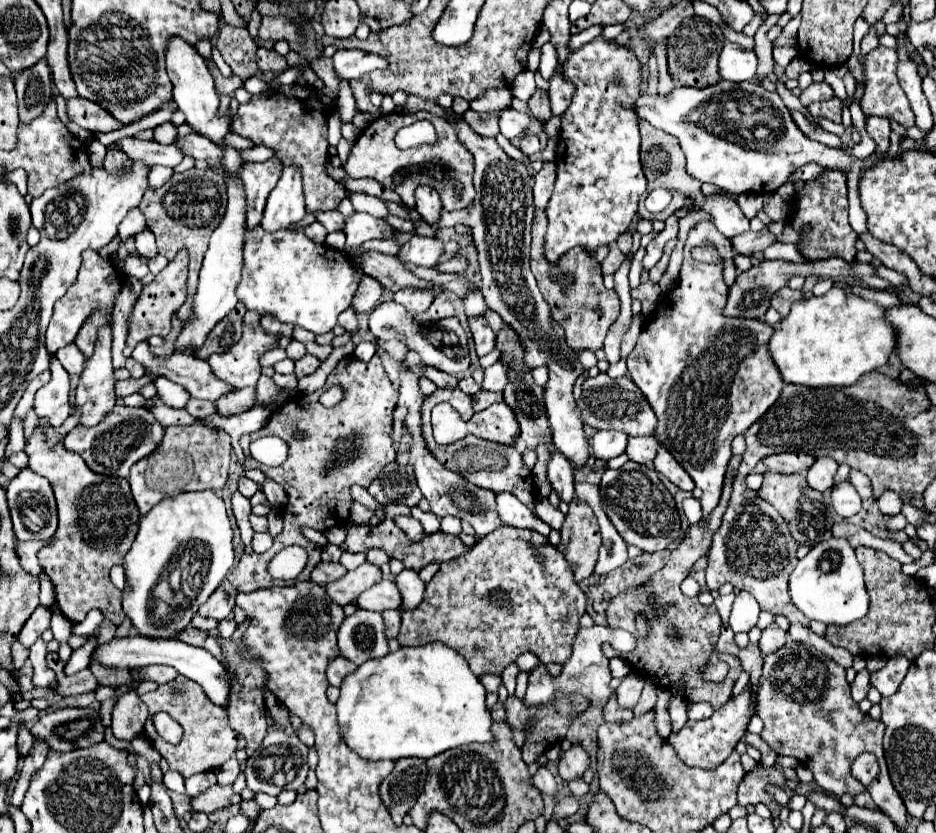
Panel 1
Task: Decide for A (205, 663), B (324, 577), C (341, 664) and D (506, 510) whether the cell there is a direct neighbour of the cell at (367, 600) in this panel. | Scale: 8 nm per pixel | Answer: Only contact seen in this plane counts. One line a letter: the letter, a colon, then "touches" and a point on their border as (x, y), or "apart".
A: apart
B: apart
C: apart
D: apart

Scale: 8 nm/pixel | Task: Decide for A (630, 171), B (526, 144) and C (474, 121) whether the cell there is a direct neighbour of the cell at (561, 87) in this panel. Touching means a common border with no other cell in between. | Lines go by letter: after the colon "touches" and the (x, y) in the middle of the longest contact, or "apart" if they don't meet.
A: touches (571, 95)
B: apart
C: apart

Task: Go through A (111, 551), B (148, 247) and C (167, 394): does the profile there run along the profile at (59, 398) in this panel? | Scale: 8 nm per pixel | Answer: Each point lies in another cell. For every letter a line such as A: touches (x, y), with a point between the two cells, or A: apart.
A: touches (44, 421)
B: apart
C: apart

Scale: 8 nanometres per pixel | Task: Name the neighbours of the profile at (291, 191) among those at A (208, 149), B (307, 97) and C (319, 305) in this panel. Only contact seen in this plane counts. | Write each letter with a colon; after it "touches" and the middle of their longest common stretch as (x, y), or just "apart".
A: apart
B: touches (302, 183)
C: touches (273, 231)

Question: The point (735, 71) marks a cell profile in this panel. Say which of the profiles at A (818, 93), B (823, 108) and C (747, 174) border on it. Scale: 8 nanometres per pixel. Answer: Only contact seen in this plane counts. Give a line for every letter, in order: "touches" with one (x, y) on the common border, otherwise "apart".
A: apart
B: apart
C: touches (735, 81)

